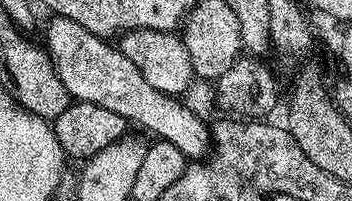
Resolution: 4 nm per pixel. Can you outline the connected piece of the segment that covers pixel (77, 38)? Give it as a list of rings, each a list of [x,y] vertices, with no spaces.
[[[53,16],[51,20],[48,25],[46,48],[69,98],[94,103],[98,107],[106,107],[106,111],[114,111],[114,115],[122,115],[126,123],[134,121],[142,125],[153,133],[151,135],[153,138],[174,143],[174,147],[178,147],[178,151],[182,151],[186,159],[198,159],[205,154],[210,143],[209,126],[207,124],[204,126],[203,119],[180,102],[183,100],[177,99],[173,94],[163,93],[150,87],[150,83],[146,83],[146,78],[142,76],[142,71],[138,71],[138,67],[134,67],[134,63],[130,63],[130,59],[126,59],[126,55],[122,55],[122,51],[111,40],[94,36],[82,27],[82,23],[74,23],[74,19]]]

